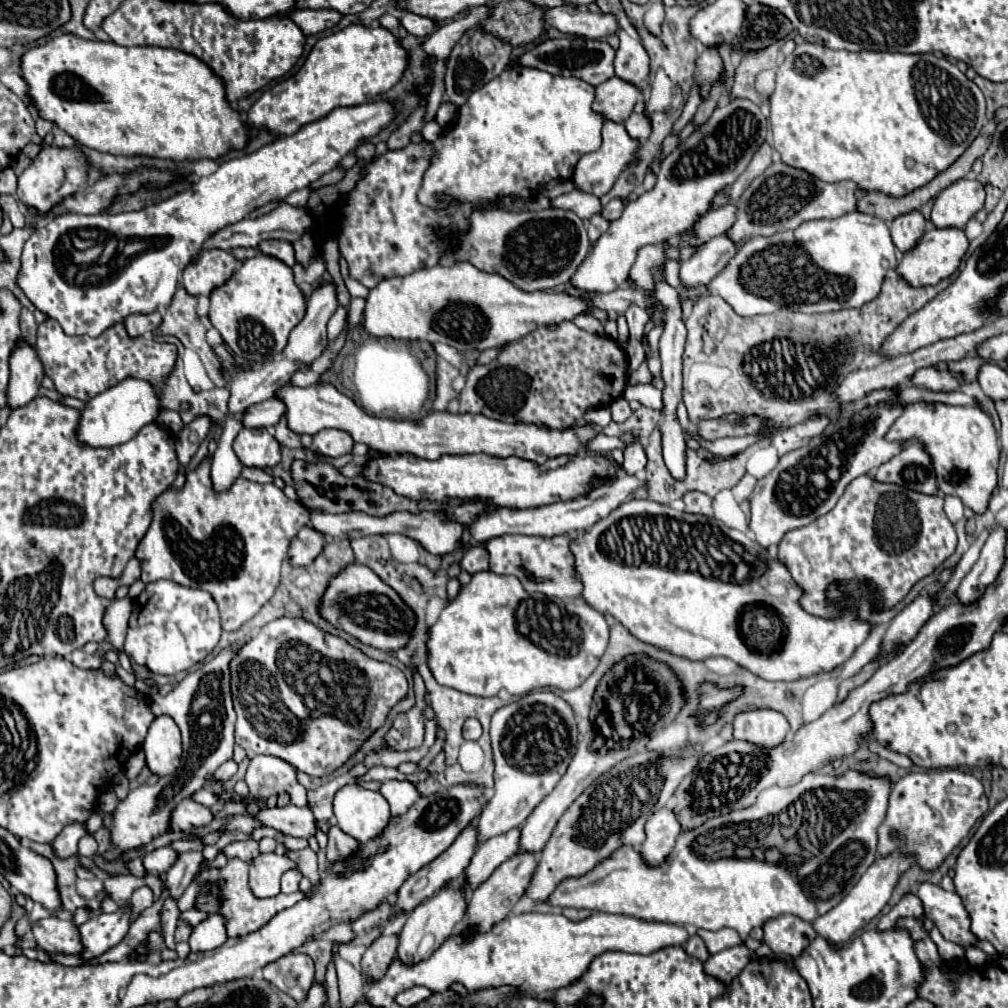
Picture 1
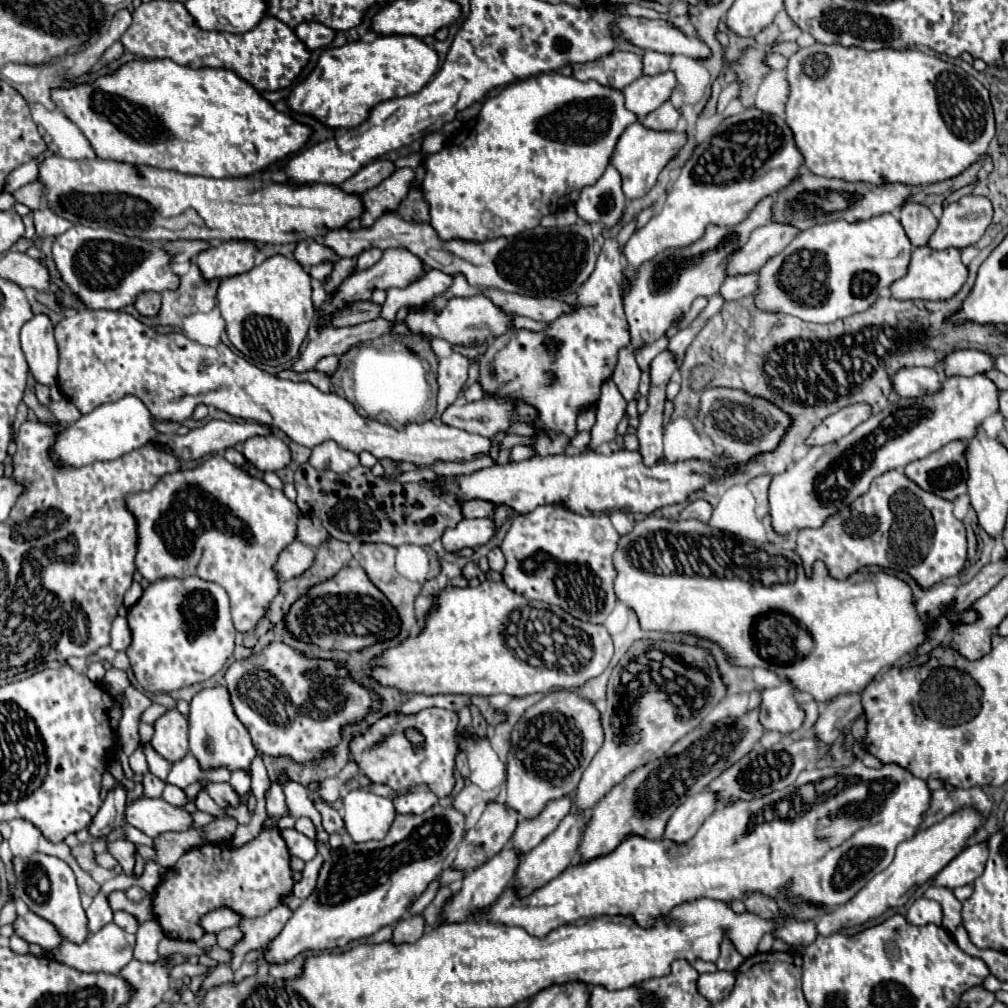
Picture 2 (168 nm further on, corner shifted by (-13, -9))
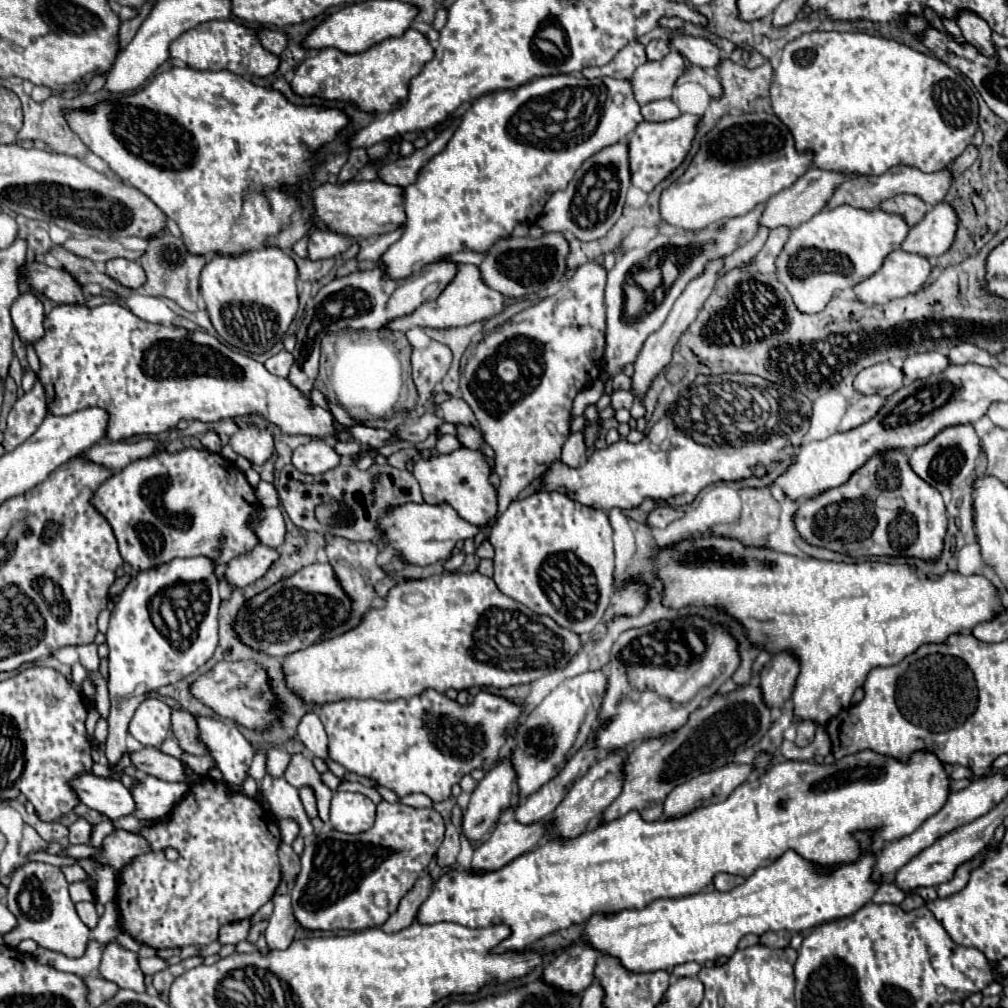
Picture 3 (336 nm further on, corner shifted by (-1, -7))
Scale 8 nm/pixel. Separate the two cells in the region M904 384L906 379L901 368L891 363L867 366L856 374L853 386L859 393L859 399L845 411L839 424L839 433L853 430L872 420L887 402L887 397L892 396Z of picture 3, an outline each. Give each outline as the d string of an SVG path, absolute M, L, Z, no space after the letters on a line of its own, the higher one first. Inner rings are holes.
M878 363L867 366L856 374L853 386L859 395L880 394L889 397L906 384L901 368L891 363Z
M880 394L859 395L857 403L845 411L845 415L839 424L839 433L853 430L857 426L869 422L878 414L886 402L887 397L880 396Z

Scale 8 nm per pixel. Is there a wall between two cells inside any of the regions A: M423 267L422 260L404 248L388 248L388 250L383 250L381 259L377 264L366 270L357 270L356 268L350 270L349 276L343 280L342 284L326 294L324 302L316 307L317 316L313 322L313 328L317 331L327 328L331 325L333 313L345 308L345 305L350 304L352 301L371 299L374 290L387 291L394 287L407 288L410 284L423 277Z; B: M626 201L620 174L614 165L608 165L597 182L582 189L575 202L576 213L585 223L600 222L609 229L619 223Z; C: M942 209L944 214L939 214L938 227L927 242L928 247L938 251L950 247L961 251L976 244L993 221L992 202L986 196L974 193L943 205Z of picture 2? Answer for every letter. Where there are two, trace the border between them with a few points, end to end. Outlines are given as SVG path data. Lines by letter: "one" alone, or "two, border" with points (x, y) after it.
A: one
B: one
C: one

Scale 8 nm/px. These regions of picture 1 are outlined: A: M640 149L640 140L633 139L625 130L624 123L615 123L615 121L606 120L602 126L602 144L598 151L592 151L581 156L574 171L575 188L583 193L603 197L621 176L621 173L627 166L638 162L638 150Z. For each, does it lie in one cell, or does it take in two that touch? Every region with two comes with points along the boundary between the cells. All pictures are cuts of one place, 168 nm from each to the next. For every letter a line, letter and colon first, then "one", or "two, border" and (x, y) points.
A: one

